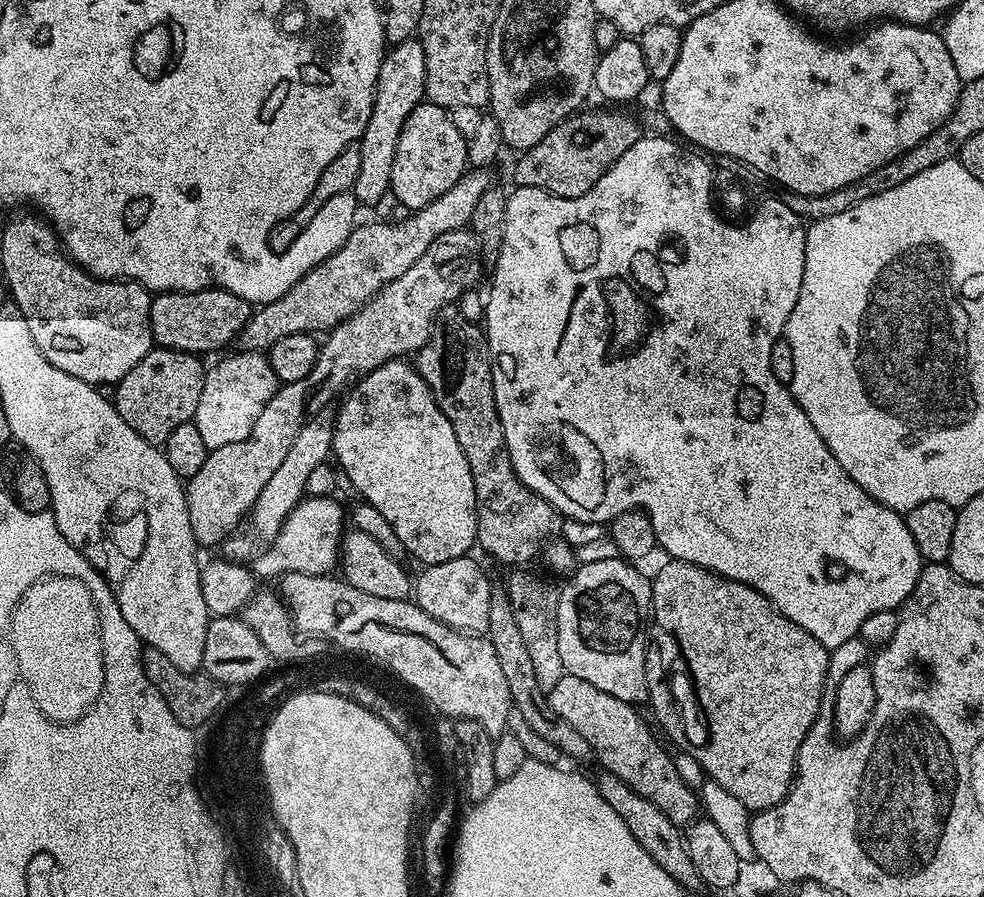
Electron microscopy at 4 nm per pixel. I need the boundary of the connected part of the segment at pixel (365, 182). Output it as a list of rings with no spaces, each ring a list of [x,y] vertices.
[[[419,39],[403,40],[400,44],[391,45],[385,51],[384,61],[378,72],[370,122],[366,122],[364,135],[358,141],[361,146],[361,170],[350,192],[361,205],[376,204],[384,195],[389,195],[398,138],[402,134],[406,118],[410,118],[412,111],[425,99],[425,86],[426,54]]]

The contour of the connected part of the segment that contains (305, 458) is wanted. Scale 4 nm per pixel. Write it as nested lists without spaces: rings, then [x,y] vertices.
[[[325,410],[320,415],[308,419],[302,426],[302,430],[298,430],[298,438],[294,438],[294,446],[290,446],[285,460],[278,465],[278,470],[270,477],[270,482],[266,482],[262,494],[258,494],[258,502],[252,507],[250,513],[250,524],[252,520],[253,530],[264,539],[264,542],[275,540],[290,510],[294,510],[294,506],[305,499],[306,481],[310,478],[310,473],[326,463],[332,456],[332,439],[335,429],[333,413]]]

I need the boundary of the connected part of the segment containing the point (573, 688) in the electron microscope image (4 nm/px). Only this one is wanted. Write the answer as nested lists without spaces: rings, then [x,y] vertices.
[[[567,674],[558,686],[547,689],[546,702],[558,718],[566,718],[566,722],[590,742],[592,756],[600,759],[599,767],[603,771],[622,778],[622,782],[642,794],[642,798],[650,798],[670,822],[687,826],[697,819],[697,793],[684,781],[667,750],[656,741],[657,733],[652,733],[647,722],[636,713],[639,712],[637,705],[622,702],[622,698],[614,698],[614,694],[602,694],[602,690],[590,686],[590,682],[582,682],[582,678]]]

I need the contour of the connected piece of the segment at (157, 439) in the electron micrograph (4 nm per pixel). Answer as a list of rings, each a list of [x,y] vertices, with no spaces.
[[[153,347],[151,352],[120,379],[115,385],[114,403],[118,414],[122,414],[122,422],[130,426],[146,442],[163,446],[178,430],[178,426],[189,423],[198,410],[198,398],[202,398],[204,373],[206,364],[203,364],[199,355],[191,352],[179,352],[173,348]]]

